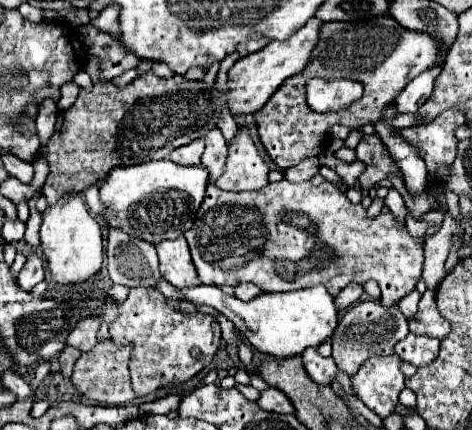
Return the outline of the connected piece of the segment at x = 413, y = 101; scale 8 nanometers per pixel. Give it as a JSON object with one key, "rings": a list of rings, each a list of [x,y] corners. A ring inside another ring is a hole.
{"rings":[[[435,66],[423,74],[419,74],[415,80],[411,80],[403,88],[403,92],[395,98],[397,112],[417,112],[419,106],[431,96],[433,84],[435,84],[439,74],[441,74],[441,66]]]}

